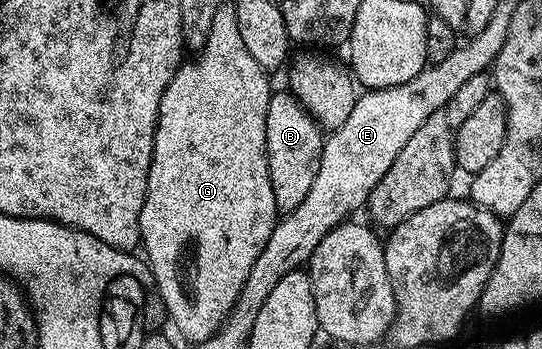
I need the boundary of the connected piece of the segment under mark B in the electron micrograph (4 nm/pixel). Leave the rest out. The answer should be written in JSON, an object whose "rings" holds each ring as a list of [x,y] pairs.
{"rings":[[[274,90],[267,105],[267,129],[265,130],[265,152],[271,177],[271,189],[275,193],[278,212],[288,213],[303,205],[303,197],[311,190],[311,184],[319,173],[323,131],[309,115],[304,105],[288,90]]]}

